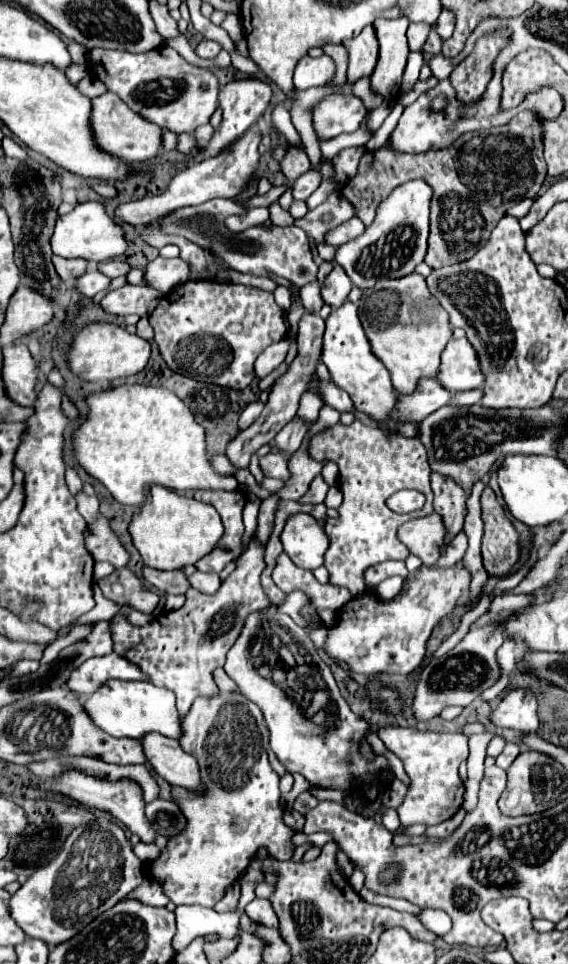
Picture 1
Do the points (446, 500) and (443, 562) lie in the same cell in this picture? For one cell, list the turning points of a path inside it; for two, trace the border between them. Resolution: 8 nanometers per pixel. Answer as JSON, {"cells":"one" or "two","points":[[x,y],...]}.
{"cells":"two","points":[[441,556],[446,555],[446,552],[450,544],[452,543],[452,540],[454,540],[454,538],[456,538],[456,536],[461,531],[463,531]]}

